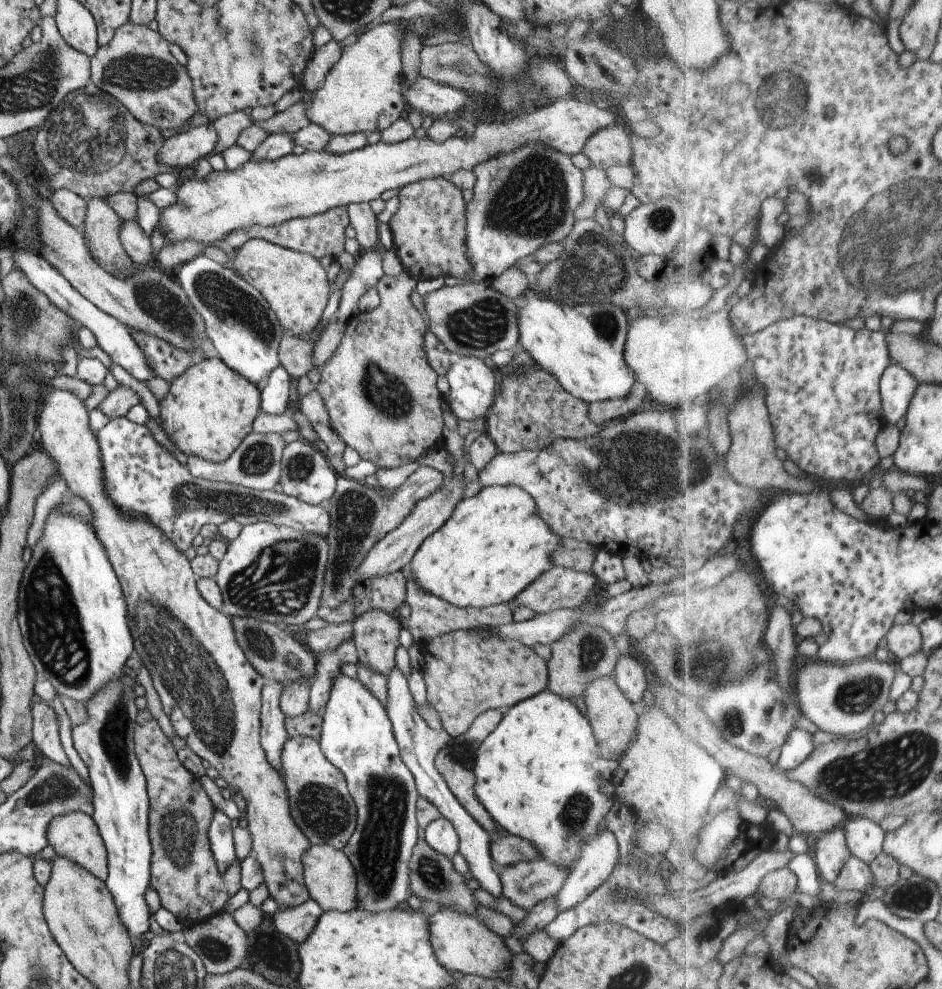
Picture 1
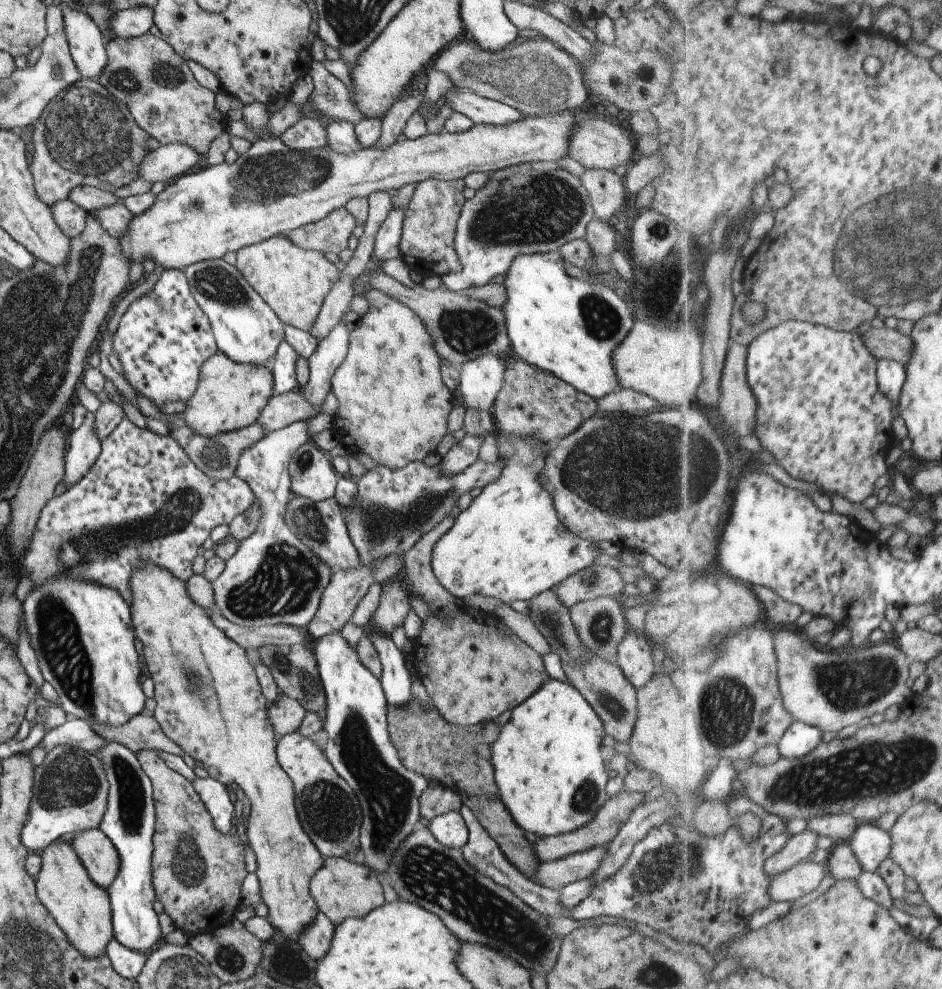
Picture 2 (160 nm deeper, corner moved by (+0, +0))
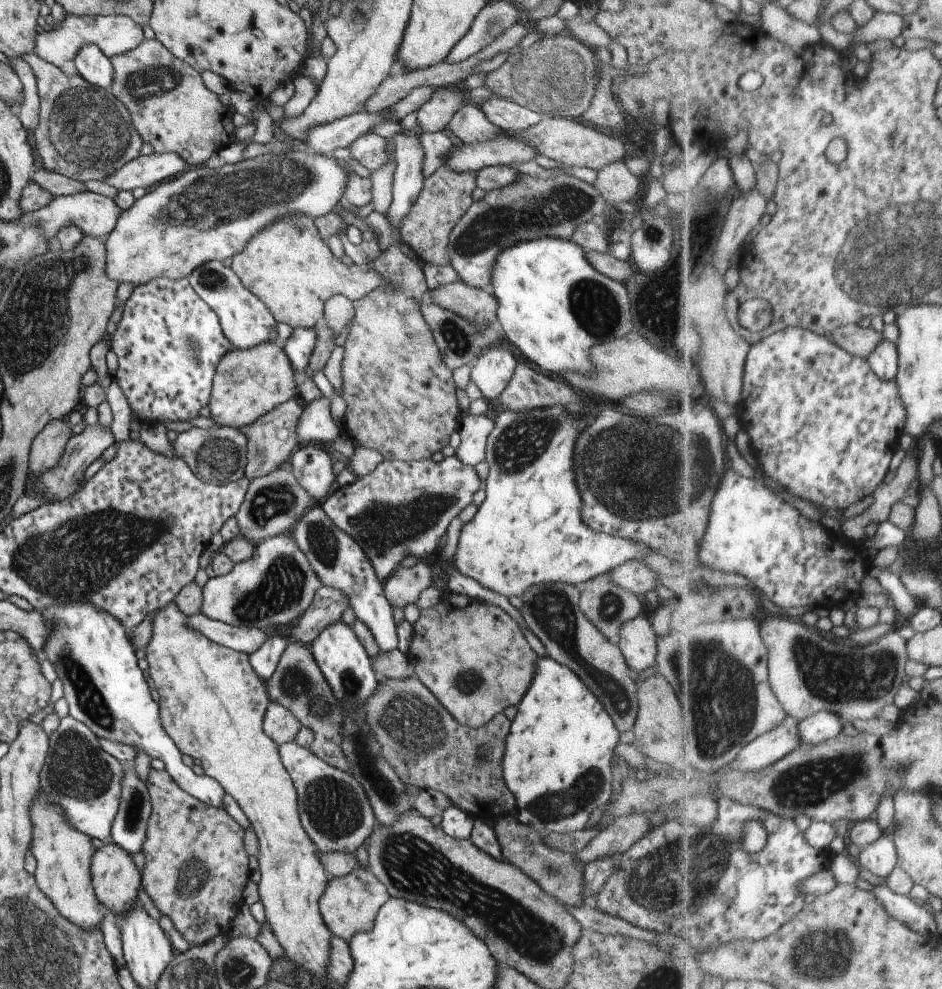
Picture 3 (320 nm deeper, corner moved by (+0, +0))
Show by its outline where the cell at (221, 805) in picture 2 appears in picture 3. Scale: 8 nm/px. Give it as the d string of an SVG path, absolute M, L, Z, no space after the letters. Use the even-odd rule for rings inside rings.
M86 601L51 604L40 613L51 632L47 632L39 656L52 665L62 683L68 715L85 724L98 738L141 748L151 759L161 760L164 770L183 792L205 806L223 810L225 790L213 778L205 774L197 776L189 766L185 766L181 754L163 732L157 704L151 699L145 682L144 668L137 663L135 649L124 632L123 624L111 616L111 612L97 610Z

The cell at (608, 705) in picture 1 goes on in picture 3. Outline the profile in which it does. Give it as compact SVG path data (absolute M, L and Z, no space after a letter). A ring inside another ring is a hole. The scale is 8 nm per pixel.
M535 584L521 594L521 607L518 611L527 628L545 647L549 658L567 666L589 693L597 698L615 730L618 733L632 731L638 704L637 685L616 643L605 640L601 632L597 632L597 628L579 612L577 604L580 592L580 587L571 584Z

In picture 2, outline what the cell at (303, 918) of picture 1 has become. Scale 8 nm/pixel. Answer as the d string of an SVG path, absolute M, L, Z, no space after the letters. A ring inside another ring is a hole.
M321 912L316 914L313 922L310 922L298 936L297 944L307 953L309 958L314 961L321 960L325 956L332 934L334 924Z

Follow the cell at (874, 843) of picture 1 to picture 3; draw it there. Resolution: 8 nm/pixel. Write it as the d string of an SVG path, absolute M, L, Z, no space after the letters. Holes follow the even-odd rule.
M884 833L867 848L862 848L858 864L878 877L887 876L898 866L898 851L891 836Z

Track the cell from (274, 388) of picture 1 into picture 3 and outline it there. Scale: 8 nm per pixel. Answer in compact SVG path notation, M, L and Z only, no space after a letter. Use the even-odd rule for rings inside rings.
M295 328L280 344L293 372L305 370L305 366L307 366L311 357L315 338L317 336L315 336L313 328Z

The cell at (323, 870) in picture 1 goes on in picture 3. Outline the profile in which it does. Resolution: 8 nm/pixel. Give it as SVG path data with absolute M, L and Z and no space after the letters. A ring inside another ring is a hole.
M360 867L347 872L345 876L330 878L328 882L325 882L325 888L323 888L317 904L326 928L348 944L355 932L359 932L359 930L367 932L373 926L373 920L381 904L384 904L389 898L385 886L382 886L370 871Z

